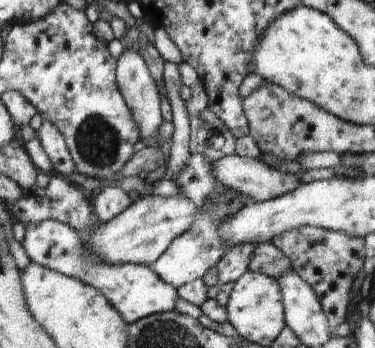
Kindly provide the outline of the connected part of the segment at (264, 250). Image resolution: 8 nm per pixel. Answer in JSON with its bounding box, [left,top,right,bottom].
[249,242,291,280]

